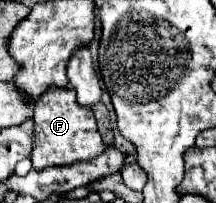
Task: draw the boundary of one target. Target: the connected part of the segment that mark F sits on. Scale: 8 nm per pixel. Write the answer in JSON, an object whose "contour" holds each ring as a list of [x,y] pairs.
{"contour":[[[50,86],[34,104],[34,150],[32,150],[32,166],[34,170],[44,170],[48,166],[70,166],[80,160],[92,160],[92,156],[100,156],[104,152],[106,144],[102,142],[102,136],[96,126],[96,118],[92,110],[86,106],[80,106],[76,102],[76,92],[72,88],[58,88]]]}

